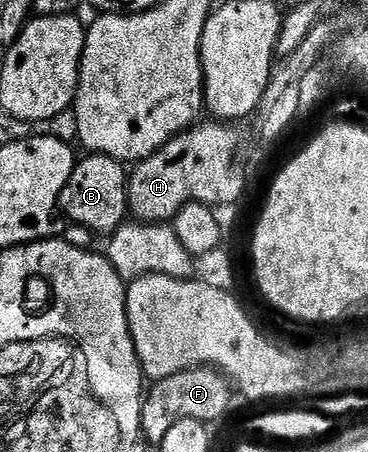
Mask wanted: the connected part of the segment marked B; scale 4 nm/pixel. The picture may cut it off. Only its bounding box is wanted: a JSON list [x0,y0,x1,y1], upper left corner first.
[60,154,128,234]

